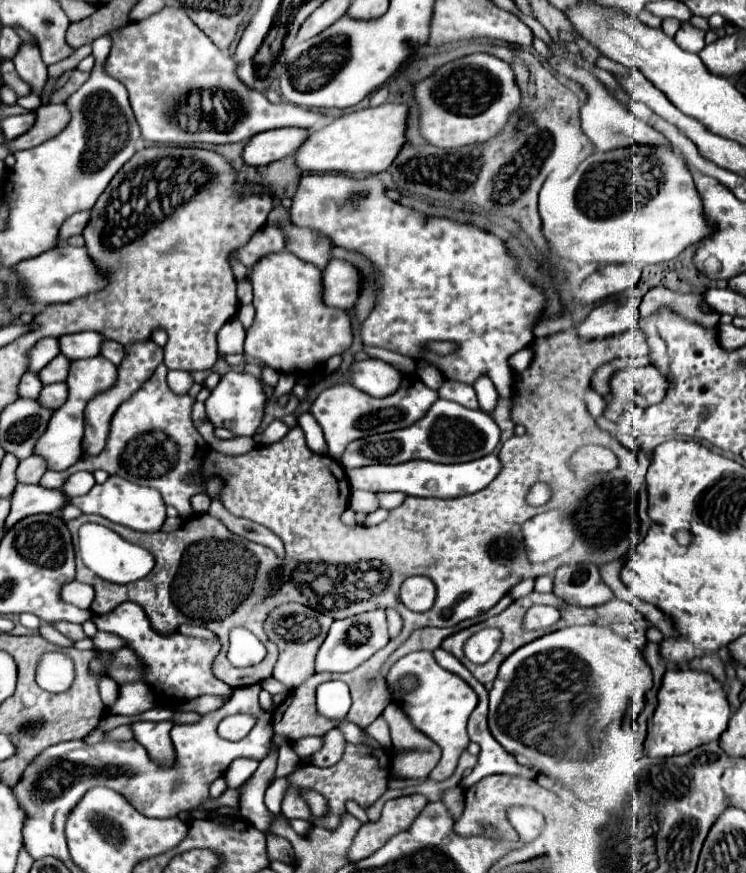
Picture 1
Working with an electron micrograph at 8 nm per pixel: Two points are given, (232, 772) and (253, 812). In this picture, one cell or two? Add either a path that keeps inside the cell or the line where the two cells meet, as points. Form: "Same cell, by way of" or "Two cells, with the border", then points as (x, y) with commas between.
Two cells, with the border (240, 788), (241, 785), (243, 785), (245, 781), (248, 781), (253, 776), (253, 773), (255, 773), (255, 771), (259, 768), (260, 760)

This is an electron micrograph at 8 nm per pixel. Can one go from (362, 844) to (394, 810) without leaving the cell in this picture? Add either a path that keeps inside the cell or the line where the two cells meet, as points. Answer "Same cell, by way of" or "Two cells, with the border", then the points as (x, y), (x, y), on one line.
Same cell, by way of (363, 833), (374, 828)

